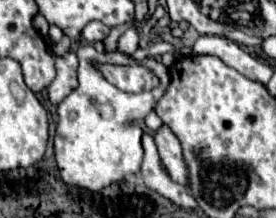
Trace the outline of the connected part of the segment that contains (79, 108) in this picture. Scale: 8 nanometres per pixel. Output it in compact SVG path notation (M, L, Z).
M80 44L78 50L78 88L72 90L58 104L58 122L54 134L54 154L62 180L70 186L78 186L90 192L100 192L104 186L124 180L128 174L136 174L142 164L144 148L142 148L142 126L146 114L156 106L170 84L170 70L154 60L144 58L140 64L150 66L154 74L160 78L160 86L146 94L128 94L106 82L98 70L94 70L92 62L118 62L134 66L136 60L118 50L114 52L96 52L90 44Z

